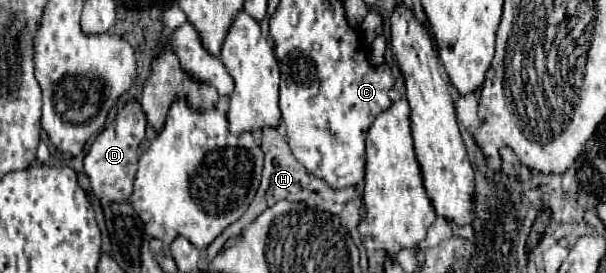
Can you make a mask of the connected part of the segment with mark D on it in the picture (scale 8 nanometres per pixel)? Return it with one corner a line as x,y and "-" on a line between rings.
129,100
119,108
113,122
103,132
99,132
89,152
85,154
85,160
83,160
85,174
89,176
91,190
101,200
101,204
129,200
133,192
135,172
137,172
139,146
145,142
145,126
147,126
147,120
141,110
139,100

